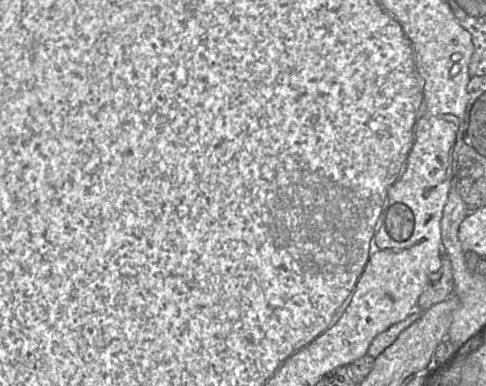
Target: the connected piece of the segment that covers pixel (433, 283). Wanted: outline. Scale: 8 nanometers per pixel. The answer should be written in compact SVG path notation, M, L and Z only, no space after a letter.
M443 254L438 270L430 275L425 289L418 299L417 309L425 311L444 301L451 294L453 294L452 268L449 259Z

